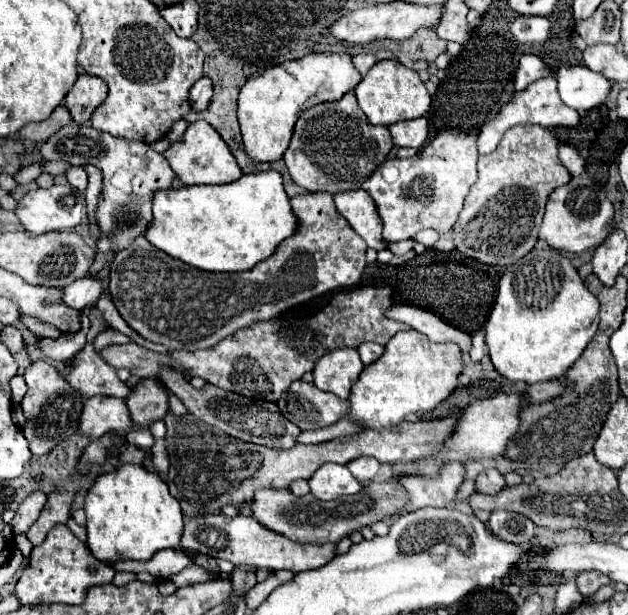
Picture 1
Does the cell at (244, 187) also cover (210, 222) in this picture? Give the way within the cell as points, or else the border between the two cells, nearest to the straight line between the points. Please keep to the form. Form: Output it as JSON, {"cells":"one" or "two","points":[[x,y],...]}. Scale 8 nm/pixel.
{"cells":"one","points":[[223,216]]}

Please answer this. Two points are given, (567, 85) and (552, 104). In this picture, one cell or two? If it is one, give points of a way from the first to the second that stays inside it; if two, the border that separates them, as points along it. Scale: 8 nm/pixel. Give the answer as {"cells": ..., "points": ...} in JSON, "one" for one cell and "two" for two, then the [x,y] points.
{"cells":"two","points":[[554,72],[560,99],[568,107],[572,107],[581,115]]}

